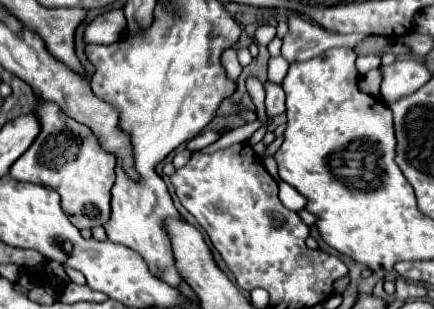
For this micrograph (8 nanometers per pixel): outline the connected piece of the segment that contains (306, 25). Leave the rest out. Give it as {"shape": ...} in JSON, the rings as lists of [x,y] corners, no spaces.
{"shape":[[[289,16],[289,32],[283,38],[283,48],[281,56],[293,64],[293,62],[303,62],[309,60],[311,56],[319,56],[321,52],[337,46],[349,46],[353,48],[361,40],[359,34],[331,34],[317,26],[311,20],[305,20],[303,16]]]}

